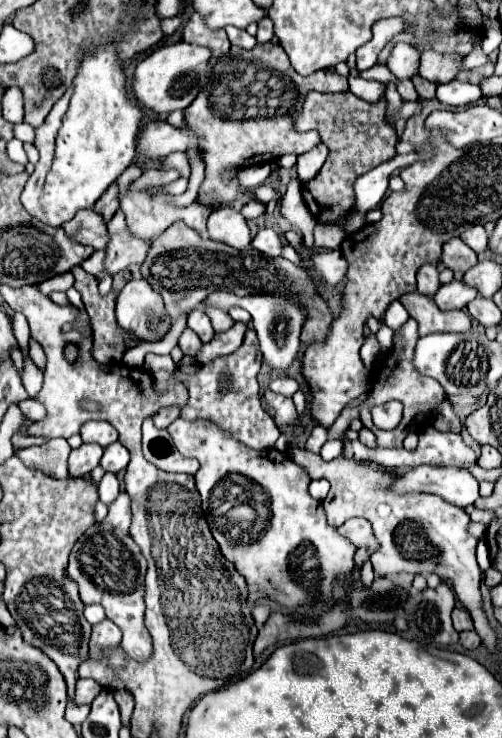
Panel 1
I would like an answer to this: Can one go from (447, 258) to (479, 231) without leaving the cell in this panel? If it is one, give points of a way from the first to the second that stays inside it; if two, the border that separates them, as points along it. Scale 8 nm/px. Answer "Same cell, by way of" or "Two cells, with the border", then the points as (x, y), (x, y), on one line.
Two cells, with the border (460, 237), (460, 239), (463, 242), (465, 242), (465, 244), (467, 244), (469, 248), (472, 248), (480, 257)

